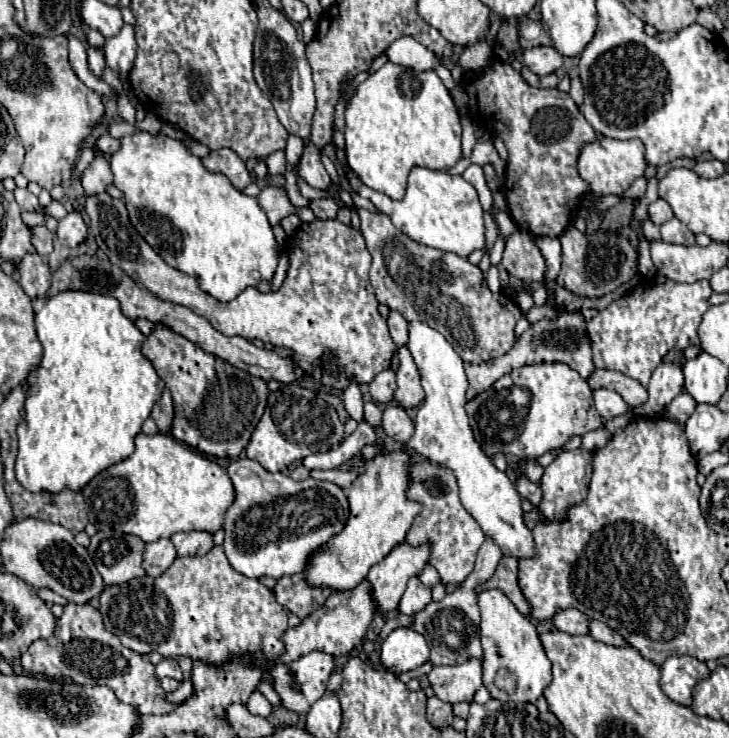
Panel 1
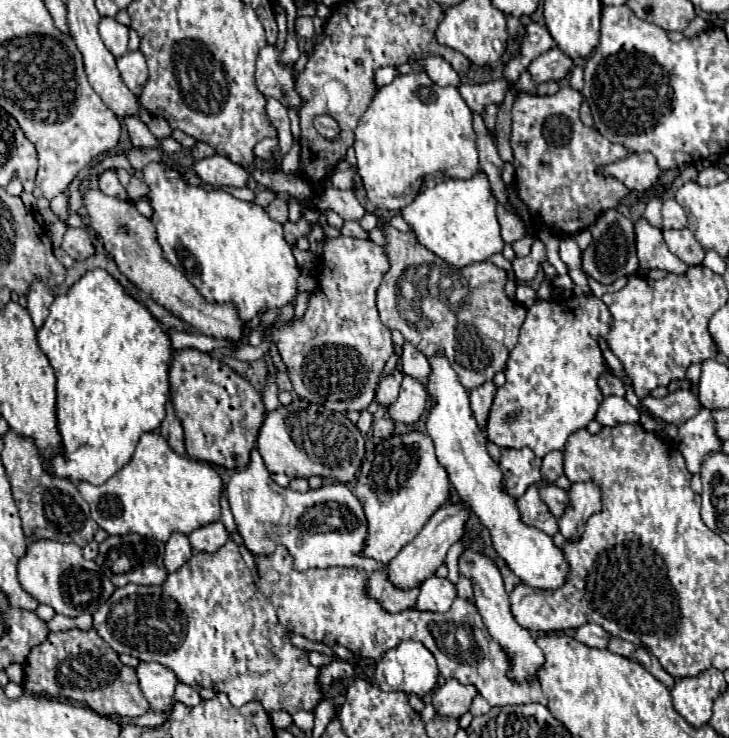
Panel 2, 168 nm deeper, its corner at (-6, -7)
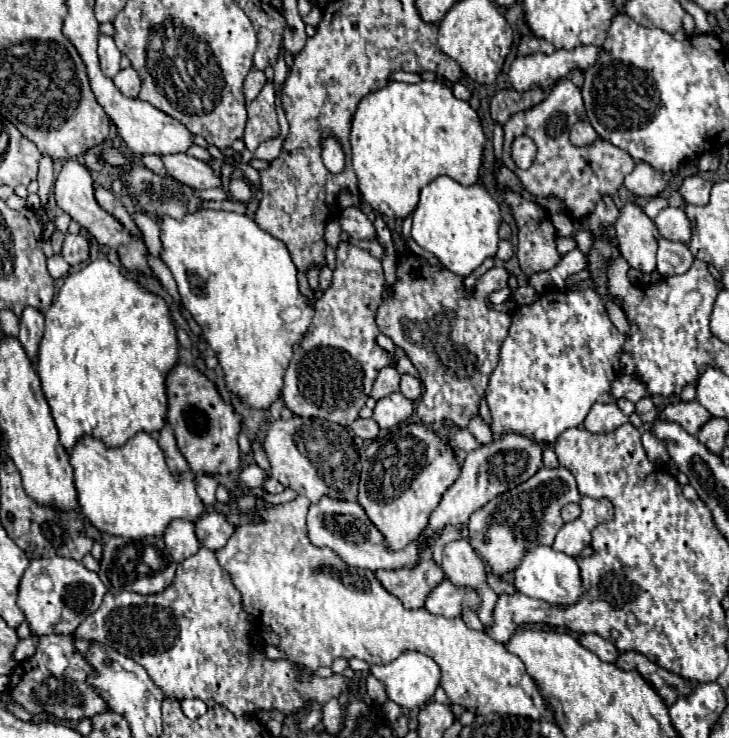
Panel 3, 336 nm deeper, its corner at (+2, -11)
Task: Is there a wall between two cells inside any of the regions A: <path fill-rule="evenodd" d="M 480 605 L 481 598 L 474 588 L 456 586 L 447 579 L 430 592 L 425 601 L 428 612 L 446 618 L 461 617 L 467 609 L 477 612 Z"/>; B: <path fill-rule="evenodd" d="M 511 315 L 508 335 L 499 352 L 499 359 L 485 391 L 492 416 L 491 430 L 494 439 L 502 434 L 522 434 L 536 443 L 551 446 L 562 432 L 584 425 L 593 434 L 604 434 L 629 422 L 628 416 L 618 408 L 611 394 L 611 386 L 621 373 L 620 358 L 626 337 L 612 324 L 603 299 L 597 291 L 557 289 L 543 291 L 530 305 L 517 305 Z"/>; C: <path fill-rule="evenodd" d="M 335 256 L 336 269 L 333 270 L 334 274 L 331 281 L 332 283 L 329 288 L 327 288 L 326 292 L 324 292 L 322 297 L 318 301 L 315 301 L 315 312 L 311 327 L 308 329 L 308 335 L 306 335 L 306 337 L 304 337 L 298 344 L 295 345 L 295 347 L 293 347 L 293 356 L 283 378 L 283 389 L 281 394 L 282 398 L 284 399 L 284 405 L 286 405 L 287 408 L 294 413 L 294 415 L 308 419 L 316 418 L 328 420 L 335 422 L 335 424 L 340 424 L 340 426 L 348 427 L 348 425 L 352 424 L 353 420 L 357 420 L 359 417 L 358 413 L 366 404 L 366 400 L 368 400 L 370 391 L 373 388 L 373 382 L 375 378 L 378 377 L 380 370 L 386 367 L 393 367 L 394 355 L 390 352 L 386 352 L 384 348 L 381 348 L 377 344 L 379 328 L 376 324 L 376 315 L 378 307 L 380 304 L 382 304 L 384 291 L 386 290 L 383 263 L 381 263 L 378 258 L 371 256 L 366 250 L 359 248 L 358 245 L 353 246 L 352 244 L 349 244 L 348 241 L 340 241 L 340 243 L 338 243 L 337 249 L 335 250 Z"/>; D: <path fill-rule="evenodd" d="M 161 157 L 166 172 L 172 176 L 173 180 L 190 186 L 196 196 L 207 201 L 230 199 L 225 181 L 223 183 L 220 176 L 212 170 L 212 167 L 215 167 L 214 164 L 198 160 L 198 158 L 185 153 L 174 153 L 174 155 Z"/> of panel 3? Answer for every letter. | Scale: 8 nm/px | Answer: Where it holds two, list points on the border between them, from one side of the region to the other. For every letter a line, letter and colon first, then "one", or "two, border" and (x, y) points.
A: one
B: two, border (615, 402), (596, 402), (585, 415), (583, 423)
C: one
D: two, border (224, 186), (209, 188), (194, 190)

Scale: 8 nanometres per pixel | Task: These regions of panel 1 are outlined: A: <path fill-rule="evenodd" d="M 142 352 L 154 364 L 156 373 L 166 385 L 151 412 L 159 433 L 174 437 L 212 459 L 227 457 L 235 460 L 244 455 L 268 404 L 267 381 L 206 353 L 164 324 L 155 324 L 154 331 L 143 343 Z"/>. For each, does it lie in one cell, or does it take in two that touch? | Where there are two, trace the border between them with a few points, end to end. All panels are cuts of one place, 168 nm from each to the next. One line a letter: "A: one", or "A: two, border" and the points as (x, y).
A: two, border (166, 388), (169, 390), (174, 409), (174, 416), (170, 426), (171, 435)

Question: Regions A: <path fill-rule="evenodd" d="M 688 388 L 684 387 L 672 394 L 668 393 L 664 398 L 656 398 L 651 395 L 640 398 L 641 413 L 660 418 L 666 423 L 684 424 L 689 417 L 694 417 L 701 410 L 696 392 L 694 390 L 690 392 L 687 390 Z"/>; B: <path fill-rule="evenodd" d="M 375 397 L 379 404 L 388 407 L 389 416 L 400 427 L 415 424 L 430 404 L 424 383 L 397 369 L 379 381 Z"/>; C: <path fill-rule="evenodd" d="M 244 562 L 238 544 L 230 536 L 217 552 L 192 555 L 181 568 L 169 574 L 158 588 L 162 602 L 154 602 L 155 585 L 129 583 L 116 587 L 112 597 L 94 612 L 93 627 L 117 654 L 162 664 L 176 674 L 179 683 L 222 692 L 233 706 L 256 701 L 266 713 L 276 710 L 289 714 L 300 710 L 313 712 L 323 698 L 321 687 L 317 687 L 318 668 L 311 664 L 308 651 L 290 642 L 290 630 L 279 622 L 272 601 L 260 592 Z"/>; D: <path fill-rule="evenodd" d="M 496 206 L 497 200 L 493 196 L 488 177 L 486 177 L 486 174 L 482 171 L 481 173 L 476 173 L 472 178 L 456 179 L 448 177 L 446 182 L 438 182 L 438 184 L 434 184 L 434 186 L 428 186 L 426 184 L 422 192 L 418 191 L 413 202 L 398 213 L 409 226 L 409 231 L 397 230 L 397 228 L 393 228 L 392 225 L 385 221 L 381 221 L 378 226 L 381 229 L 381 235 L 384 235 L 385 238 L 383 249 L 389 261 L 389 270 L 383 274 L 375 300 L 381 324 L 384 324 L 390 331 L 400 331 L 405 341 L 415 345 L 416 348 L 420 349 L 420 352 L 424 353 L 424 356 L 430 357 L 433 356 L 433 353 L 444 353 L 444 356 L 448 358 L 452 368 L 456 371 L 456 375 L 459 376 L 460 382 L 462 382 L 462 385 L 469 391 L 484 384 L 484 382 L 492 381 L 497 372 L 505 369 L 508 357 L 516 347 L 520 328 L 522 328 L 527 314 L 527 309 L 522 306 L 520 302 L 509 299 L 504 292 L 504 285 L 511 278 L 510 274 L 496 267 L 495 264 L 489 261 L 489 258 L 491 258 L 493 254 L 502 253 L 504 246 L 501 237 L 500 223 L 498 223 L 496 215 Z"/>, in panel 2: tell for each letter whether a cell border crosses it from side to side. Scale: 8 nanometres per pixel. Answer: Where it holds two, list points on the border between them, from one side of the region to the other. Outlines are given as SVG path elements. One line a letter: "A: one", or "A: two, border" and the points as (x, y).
A: one
B: two, border (403, 375), (397, 397), (389, 407)
C: one
D: two, border (409, 230), (427, 249), (457, 267), (488, 260)

